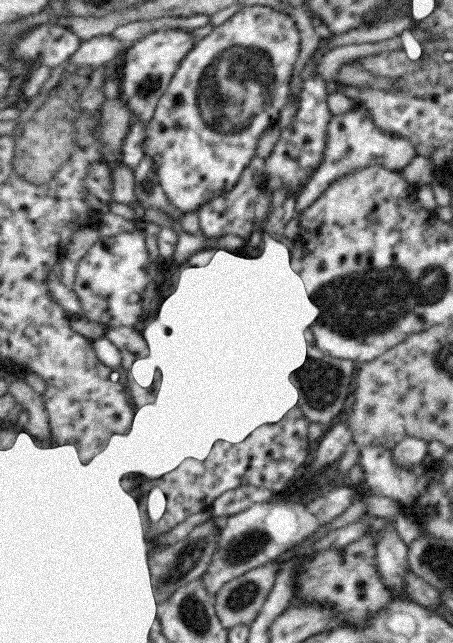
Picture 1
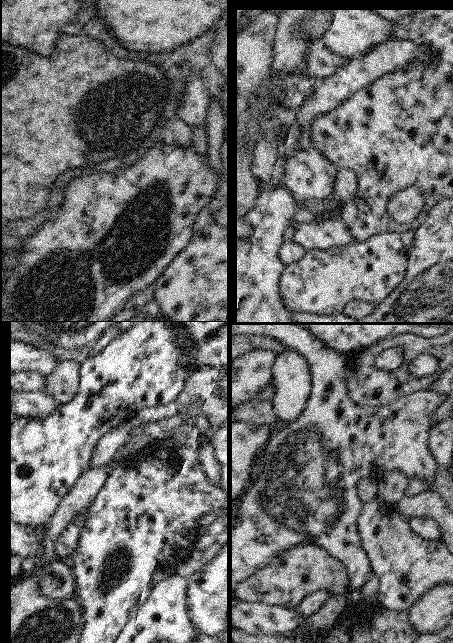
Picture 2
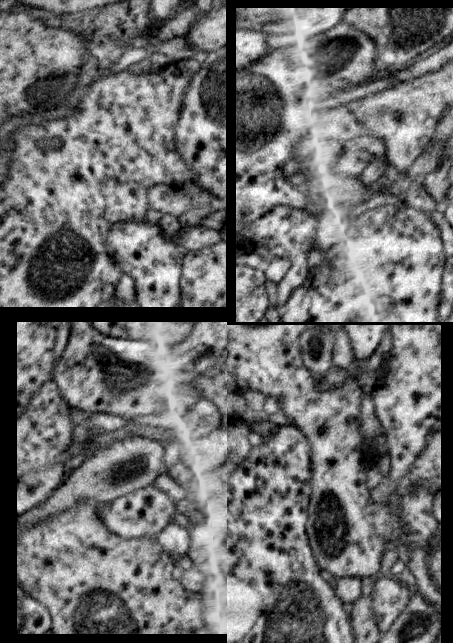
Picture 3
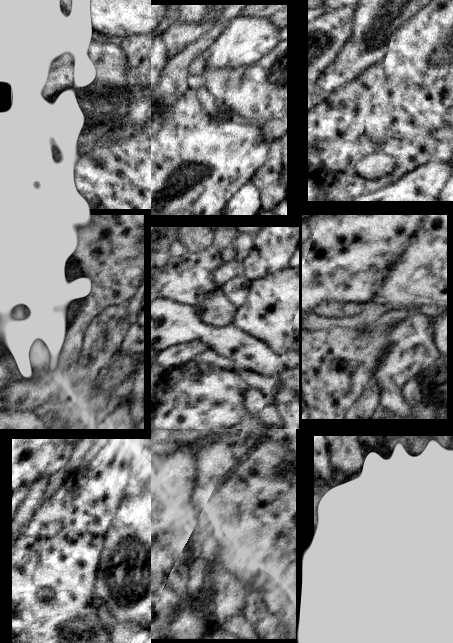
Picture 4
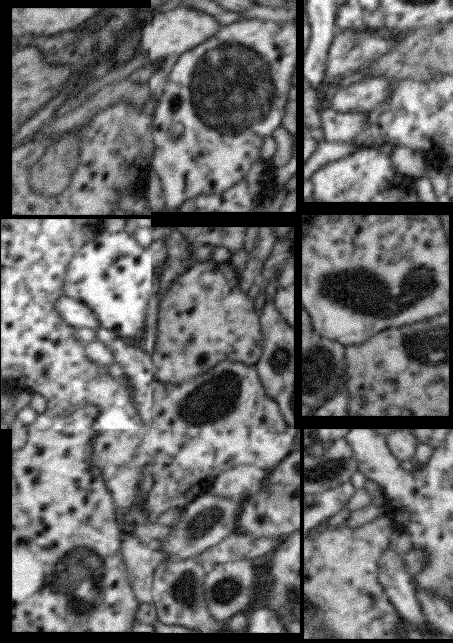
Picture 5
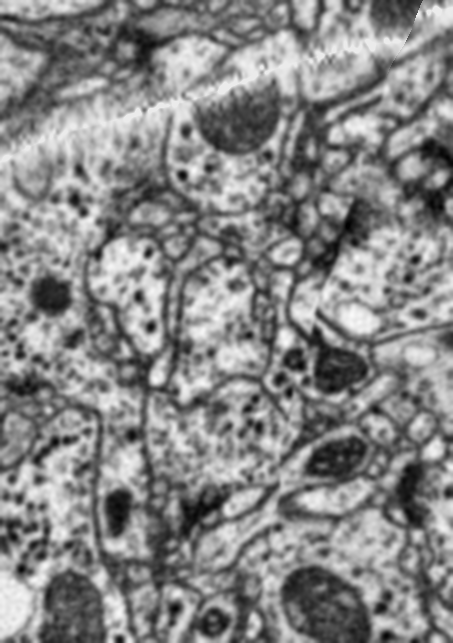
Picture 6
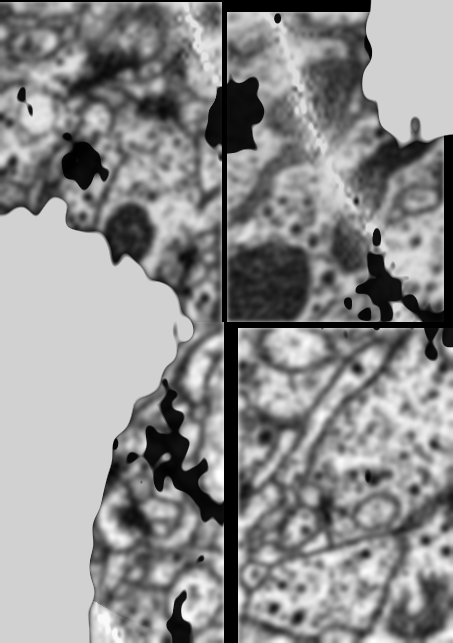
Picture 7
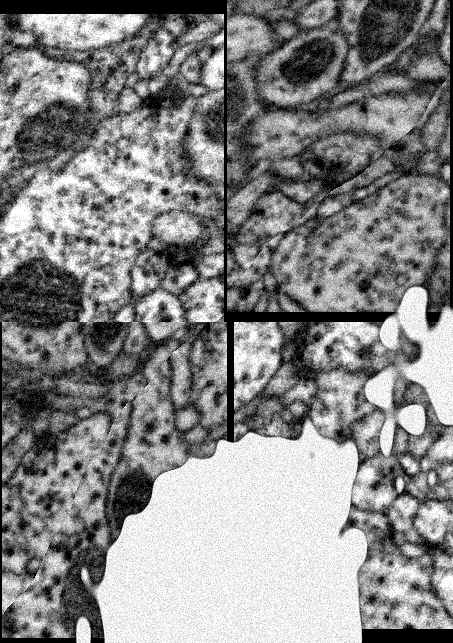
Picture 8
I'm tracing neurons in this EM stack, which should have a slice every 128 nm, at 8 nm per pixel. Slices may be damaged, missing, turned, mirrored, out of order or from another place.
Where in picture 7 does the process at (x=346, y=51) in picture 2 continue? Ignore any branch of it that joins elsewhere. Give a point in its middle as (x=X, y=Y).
(x=292, y=347)

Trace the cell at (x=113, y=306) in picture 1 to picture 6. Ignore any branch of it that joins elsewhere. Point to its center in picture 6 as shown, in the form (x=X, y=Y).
(x=130, y=275)

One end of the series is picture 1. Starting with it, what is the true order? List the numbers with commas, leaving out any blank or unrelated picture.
1, 5, 6, 3, 8, 4, 7, 2

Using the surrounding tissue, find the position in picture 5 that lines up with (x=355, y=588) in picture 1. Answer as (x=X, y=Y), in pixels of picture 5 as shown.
(x=354, y=585)

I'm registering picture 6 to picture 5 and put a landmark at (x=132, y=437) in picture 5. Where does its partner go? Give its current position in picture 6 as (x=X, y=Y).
(x=125, y=462)

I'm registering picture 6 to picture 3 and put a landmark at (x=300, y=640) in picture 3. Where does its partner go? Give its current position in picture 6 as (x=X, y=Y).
(x=78, y=635)

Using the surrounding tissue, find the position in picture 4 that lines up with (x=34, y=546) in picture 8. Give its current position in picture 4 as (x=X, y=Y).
(x=42, y=576)

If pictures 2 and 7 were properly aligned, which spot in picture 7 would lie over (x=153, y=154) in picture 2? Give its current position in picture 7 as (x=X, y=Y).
(x=364, y=138)

